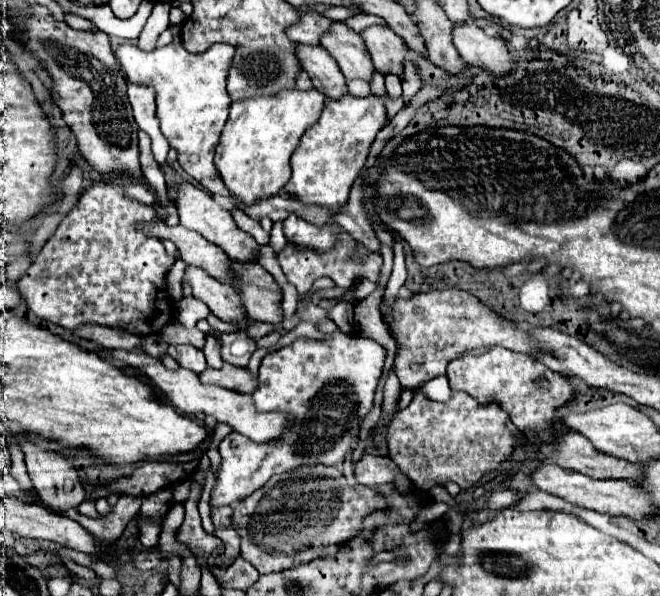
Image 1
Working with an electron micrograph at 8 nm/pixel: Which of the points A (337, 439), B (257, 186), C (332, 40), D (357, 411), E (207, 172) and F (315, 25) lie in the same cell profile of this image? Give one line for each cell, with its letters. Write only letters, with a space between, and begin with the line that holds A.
A D
B
C
E
F

